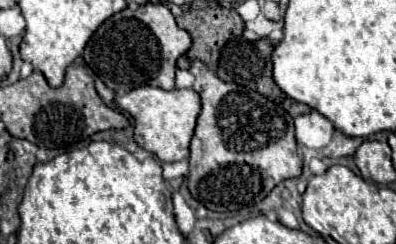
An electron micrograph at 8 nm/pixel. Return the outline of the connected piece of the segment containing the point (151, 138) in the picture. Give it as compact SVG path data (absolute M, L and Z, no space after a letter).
M139 86L123 96L115 96L115 104L135 118L137 144L153 152L159 162L177 162L189 158L189 144L201 112L201 96L193 88L167 92L153 86Z

